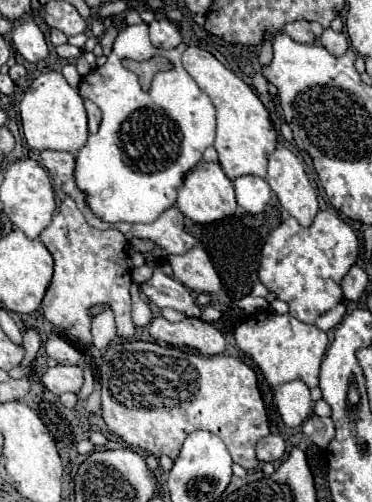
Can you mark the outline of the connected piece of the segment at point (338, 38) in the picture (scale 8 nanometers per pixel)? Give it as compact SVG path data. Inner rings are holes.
M324 29L322 37L320 37L322 45L332 53L332 55L344 55L348 49L348 37L344 33L336 33L332 29Z

